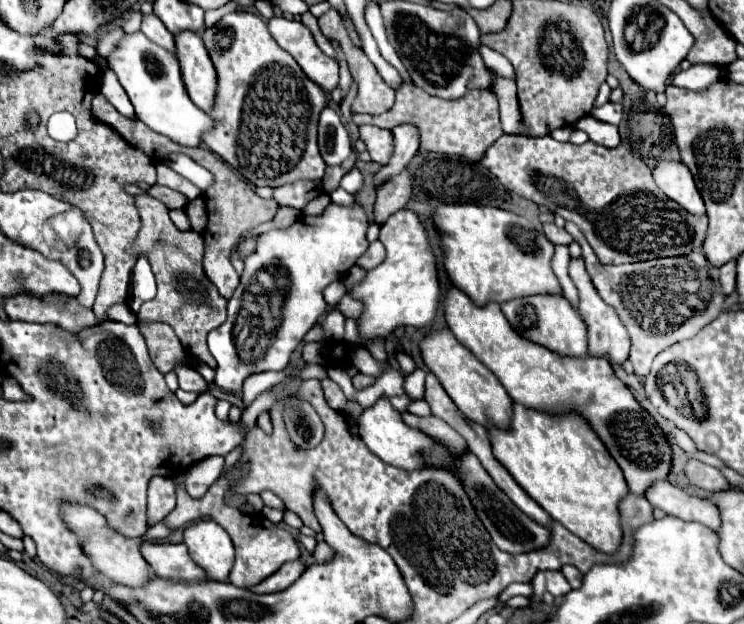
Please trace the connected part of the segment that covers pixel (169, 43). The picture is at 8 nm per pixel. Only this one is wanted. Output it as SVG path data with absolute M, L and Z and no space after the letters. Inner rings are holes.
M155 14L143 16L143 24L141 24L141 32L153 40L157 46L165 48L167 52L175 54L175 36L165 28L165 24L161 24L161 20Z

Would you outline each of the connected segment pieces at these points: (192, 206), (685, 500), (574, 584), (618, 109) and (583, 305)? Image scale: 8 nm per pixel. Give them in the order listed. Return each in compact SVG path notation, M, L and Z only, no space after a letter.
M197 198L193 202L189 202L185 206L185 212L187 212L187 218L191 222L191 228L195 232L203 232L205 226L207 226L207 210L205 210L205 202L203 198Z
M659 480L655 482L645 498L651 502L653 508L663 510L665 514L677 516L681 520L693 520L693 522L701 522L713 530L721 528L721 512L717 508L717 504L713 504L707 498L695 498L689 496L685 490Z
M563 566L563 568L561 568L561 572L565 574L565 578L569 580L569 584L571 584L571 588L573 588L573 590L581 588L581 580L583 580L583 574L581 574L577 568L573 568L573 566Z
M609 102L601 108L593 108L591 114L595 118L601 118L601 120L609 122L609 124L619 124L621 118L623 118L623 104L621 102Z
M571 258L569 262L569 276L575 282L577 290L579 290L579 314L583 318L583 322L587 324L587 338L589 338L589 354L591 356L607 356L609 362L617 362L623 364L625 358L629 356L629 334L625 332L625 326L621 324L617 312L613 312L613 308L609 308L609 304L605 304L601 300L601 296L597 296L597 290L593 288L593 282L589 280L589 272L585 268L583 258Z

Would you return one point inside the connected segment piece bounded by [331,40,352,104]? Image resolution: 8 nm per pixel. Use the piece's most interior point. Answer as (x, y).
(345, 79)

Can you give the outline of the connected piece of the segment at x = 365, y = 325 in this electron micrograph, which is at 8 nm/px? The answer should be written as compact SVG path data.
M409 208L395 212L385 224L381 224L379 240L387 250L387 258L377 268L369 270L365 280L349 292L353 298L365 304L365 310L359 316L361 334L365 338L375 338L387 336L397 326L429 326L439 308L441 286L437 278L435 252L421 218Z

